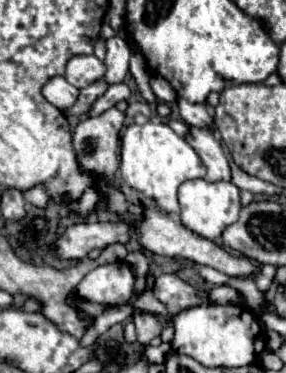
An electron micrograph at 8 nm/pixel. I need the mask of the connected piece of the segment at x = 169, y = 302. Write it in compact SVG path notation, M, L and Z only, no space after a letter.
M160 274L154 284L154 294L168 308L170 320L168 320L166 328L162 330L160 338L162 338L162 342L170 344L174 338L174 314L188 310L190 306L202 306L204 300L200 296L200 288L178 278L176 274Z

